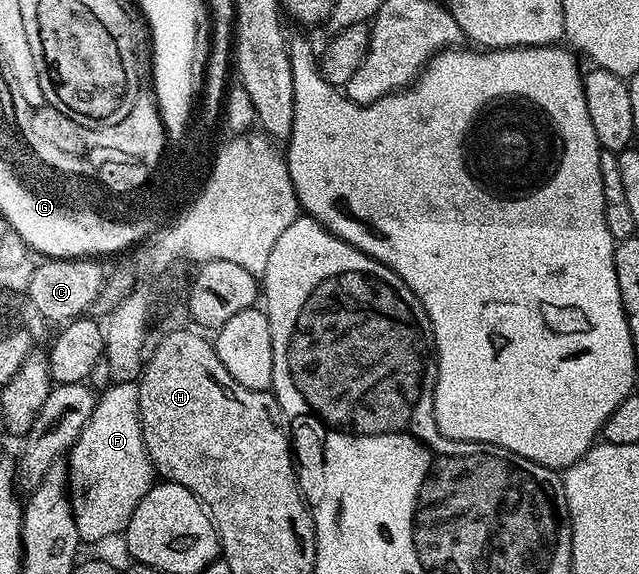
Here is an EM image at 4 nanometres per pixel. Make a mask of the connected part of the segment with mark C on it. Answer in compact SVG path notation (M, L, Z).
M79 257L77 259L47 258L35 266L30 274L24 295L30 298L30 303L46 319L51 319L57 325L65 325L71 319L87 314L90 306L99 300L104 286L102 267L97 258Z

